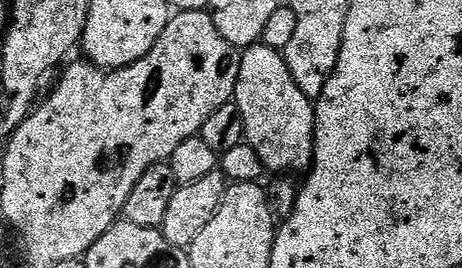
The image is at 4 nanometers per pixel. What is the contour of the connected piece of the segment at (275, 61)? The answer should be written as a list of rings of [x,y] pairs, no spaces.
[[[263,42],[251,44],[243,49],[238,56],[236,69],[236,95],[234,103],[242,114],[244,138],[254,154],[262,158],[265,169],[272,174],[304,174],[312,167],[314,154],[314,130],[316,129],[316,109],[314,101],[302,90],[298,90],[298,82],[294,82],[294,74],[290,74],[290,66],[286,66],[284,53],[272,49]]]

